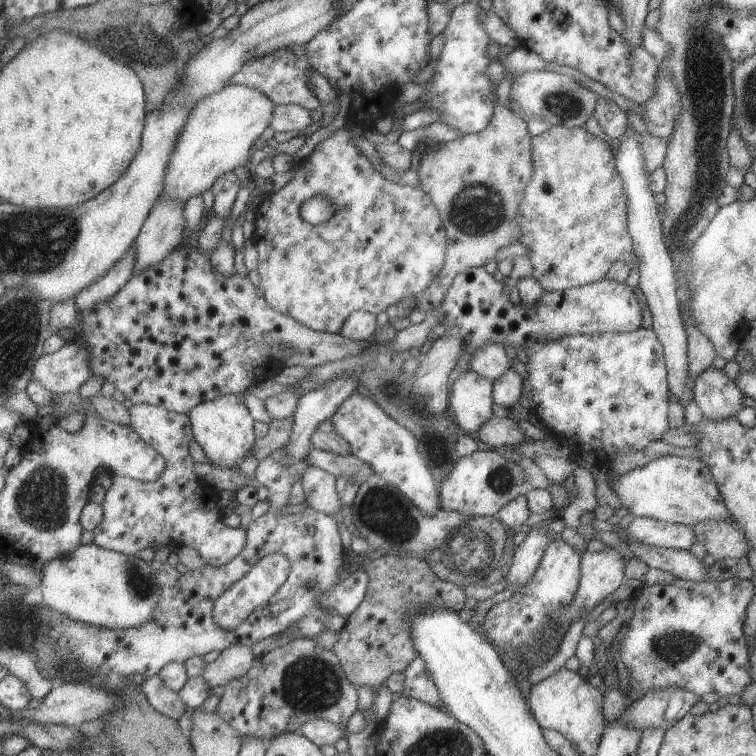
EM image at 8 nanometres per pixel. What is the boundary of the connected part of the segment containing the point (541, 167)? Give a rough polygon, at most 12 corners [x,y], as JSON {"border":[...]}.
{"border":[[530,138],[520,235],[544,292],[637,266],[611,145]]}

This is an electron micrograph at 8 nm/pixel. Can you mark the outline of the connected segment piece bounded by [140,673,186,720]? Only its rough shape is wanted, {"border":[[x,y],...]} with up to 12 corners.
{"border":[[160,673],[141,686],[148,701],[161,714],[184,715],[181,695],[171,690]]}

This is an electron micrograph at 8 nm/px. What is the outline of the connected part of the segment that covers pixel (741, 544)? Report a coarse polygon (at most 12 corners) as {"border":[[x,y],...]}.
{"border":[[725,521],[691,528],[713,560],[739,558],[750,548],[743,531]]}

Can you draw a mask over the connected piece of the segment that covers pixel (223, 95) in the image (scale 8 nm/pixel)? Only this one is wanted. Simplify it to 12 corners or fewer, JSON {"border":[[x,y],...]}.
{"border":[[249,85],[202,99],[162,197],[187,202],[249,164],[277,104]]}

